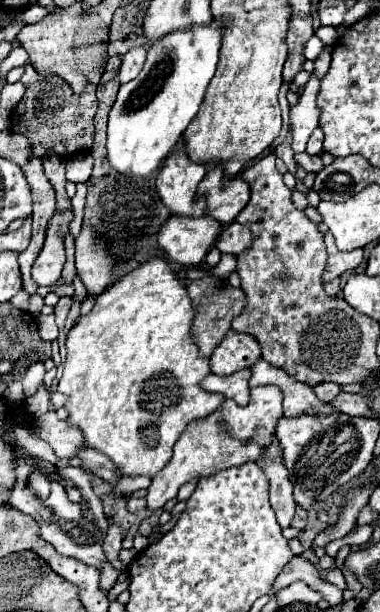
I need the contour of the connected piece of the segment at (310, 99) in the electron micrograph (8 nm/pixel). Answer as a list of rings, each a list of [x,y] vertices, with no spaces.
[[[311,73],[311,79],[303,87],[303,95],[295,107],[291,107],[289,121],[291,121],[291,149],[293,153],[303,153],[305,143],[313,129],[319,125],[319,111],[315,105],[315,95],[319,91],[319,77]]]

